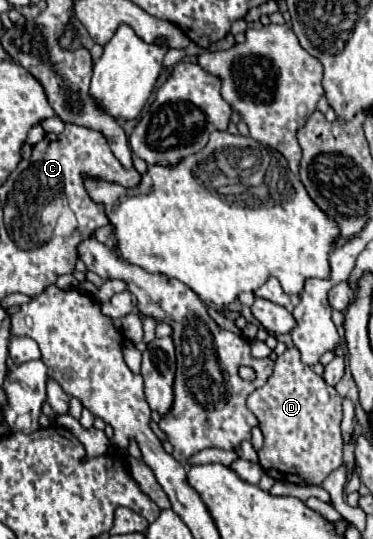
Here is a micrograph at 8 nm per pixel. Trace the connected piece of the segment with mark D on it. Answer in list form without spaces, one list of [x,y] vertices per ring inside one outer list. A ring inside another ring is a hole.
[[[289,348],[275,360],[275,370],[267,384],[247,398],[247,408],[257,416],[265,436],[259,464],[263,470],[281,482],[317,484],[343,464],[341,438],[341,402],[333,386],[327,386],[307,364],[301,362],[299,350]]]

